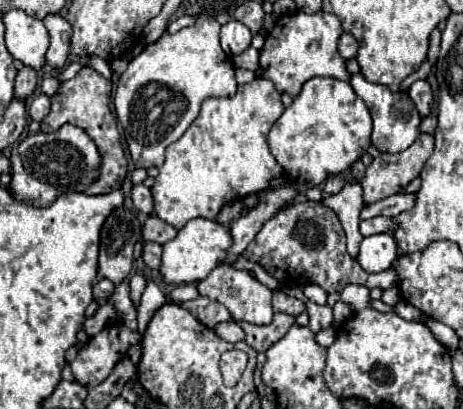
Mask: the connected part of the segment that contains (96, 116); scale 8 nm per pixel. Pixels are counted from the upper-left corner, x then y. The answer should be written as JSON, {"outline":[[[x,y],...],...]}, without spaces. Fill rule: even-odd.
{"outline":[[[82,67],[74,79],[60,83],[58,93],[50,97],[50,103],[52,103],[50,113],[40,123],[44,133],[60,129],[64,123],[72,123],[72,125],[82,127],[94,139],[94,143],[98,145],[98,151],[102,153],[102,169],[100,169],[96,183],[90,185],[90,189],[86,189],[88,195],[102,195],[102,193],[120,189],[126,179],[126,171],[128,171],[128,161],[120,145],[116,117],[110,111],[110,91],[112,91],[112,83],[108,79],[98,75],[92,67]]]}

